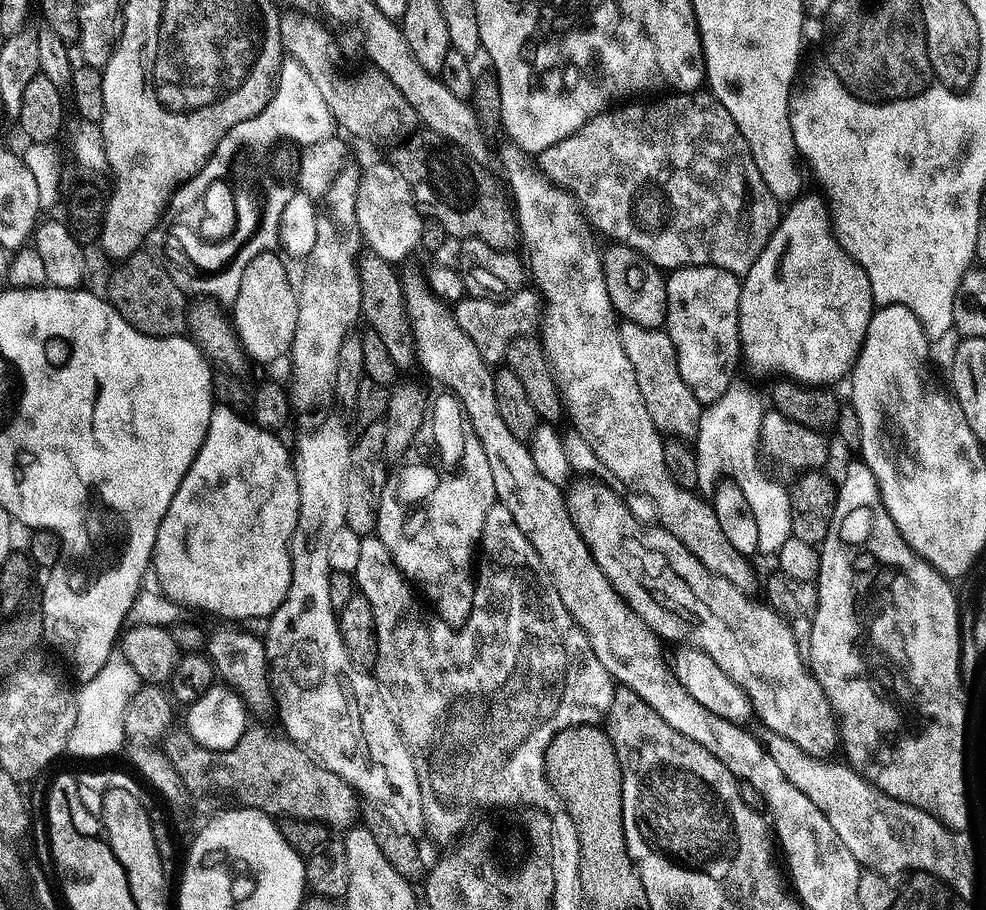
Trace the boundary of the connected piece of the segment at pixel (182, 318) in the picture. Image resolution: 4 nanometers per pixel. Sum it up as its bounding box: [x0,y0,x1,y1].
[108,254,188,336]

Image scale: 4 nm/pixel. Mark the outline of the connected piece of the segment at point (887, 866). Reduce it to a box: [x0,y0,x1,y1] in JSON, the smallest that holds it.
[758,728,922,874]

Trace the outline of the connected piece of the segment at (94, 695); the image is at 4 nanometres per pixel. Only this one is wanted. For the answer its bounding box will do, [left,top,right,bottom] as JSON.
[67,654,142,756]

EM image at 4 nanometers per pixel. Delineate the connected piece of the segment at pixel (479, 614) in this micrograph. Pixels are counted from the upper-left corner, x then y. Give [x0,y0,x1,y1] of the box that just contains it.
[354,502,614,845]

